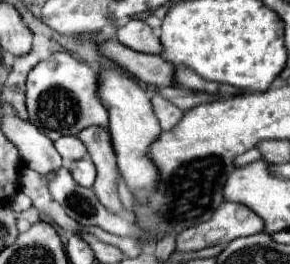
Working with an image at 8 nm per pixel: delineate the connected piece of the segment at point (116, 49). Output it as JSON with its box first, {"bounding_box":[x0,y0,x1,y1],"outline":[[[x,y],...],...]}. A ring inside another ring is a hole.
{"bounding_box":[99,39,175,87],"outline":[[[115,39],[103,43],[99,49],[107,59],[115,61],[133,77],[137,77],[147,85],[155,85],[155,87],[175,85],[175,67],[169,61],[165,61],[161,55],[137,53]]]}

